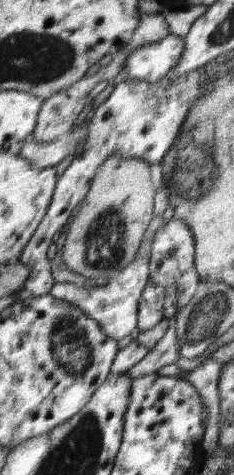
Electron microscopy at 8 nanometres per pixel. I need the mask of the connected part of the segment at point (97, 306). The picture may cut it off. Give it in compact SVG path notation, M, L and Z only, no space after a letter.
M165 184L157 188L155 218L149 223L148 231L145 234L142 245L138 250L137 258L134 259L125 270L121 270L115 277L109 279L105 286L79 286L74 283L54 282L50 294L57 299L69 300L69 303L76 304L77 307L83 308L88 316L101 321L102 326L108 330L111 339L123 339L129 334L137 332L139 318L137 317L137 307L139 307L139 298L141 292L145 289L148 282L148 265L150 262L151 242L155 232L163 224L163 214L168 206L172 203L169 199L170 191Z

